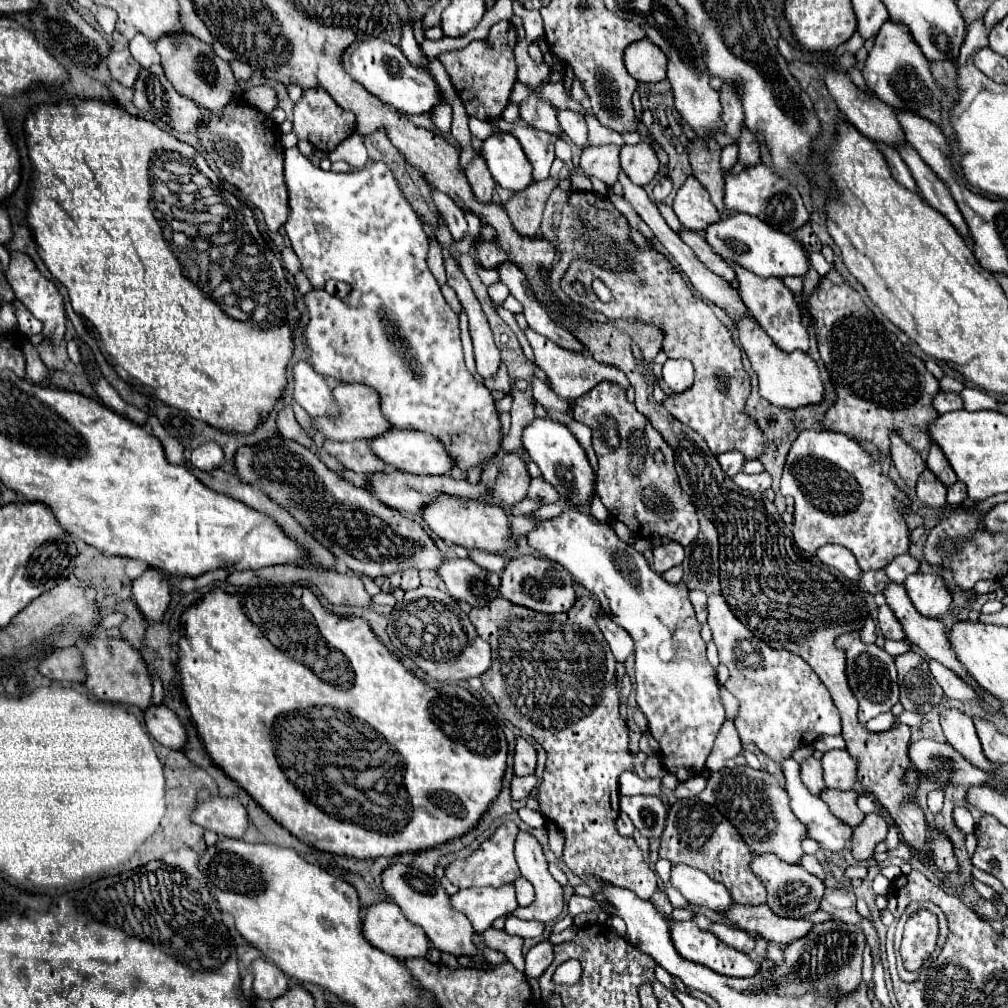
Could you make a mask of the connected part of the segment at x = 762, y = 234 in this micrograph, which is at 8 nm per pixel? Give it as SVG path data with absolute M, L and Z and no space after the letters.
M733 212L727 218L709 224L703 230L703 234L707 244L713 248L713 252L717 252L723 260L729 260L729 264L739 264L743 268L749 268L757 276L783 278L783 276L803 276L807 272L807 256L801 244L793 240L789 234L773 230L755 216Z

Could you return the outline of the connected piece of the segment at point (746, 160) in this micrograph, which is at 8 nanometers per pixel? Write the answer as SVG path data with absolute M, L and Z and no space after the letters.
M743 128L739 140L739 162L743 166L755 166L759 164L759 158L761 158L761 150L757 138L747 128Z

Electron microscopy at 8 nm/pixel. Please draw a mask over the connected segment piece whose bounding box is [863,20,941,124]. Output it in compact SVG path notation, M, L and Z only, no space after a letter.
M887 20L881 26L881 30L875 36L875 44L867 56L863 78L867 86L877 94L877 98L893 106L895 110L911 110L911 112L925 116L933 124L939 122L941 90L931 78L927 58L921 54L921 50L917 48L915 40L911 38L905 26L893 24L891 20Z

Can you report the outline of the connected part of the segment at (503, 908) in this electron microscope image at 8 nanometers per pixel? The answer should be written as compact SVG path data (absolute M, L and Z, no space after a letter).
M503 886L503 888L465 888L459 890L455 896L451 896L451 908L455 912L463 912L475 932L485 932L495 918L501 918L517 908L515 900L515 888Z

